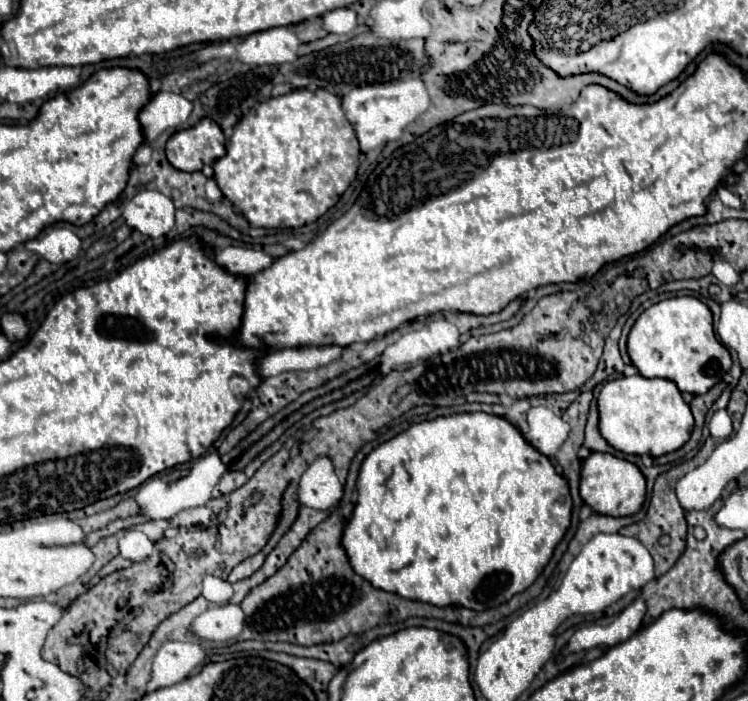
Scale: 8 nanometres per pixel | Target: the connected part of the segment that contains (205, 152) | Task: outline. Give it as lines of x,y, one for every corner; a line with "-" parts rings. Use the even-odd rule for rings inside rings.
203,118
199,120
195,126
187,128
187,130
179,130
175,132
169,140
167,140
167,160
183,172
197,172
201,170
205,164
213,164
217,158
221,158
225,154
225,136
219,128
219,124
211,118

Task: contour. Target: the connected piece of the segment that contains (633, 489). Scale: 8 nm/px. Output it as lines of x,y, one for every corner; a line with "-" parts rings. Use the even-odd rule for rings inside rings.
591,452
591,456
583,462
579,474
579,494
583,502
593,508
595,514
609,514
613,518
621,518
633,516
641,510
645,500
645,478
635,464
615,458
611,454

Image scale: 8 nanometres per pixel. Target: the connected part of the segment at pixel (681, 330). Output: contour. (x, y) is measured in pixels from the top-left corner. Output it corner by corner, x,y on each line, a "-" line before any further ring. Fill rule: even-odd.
695,296
669,298
647,308
629,332
627,352
641,376
671,380
687,394
705,394
731,368
729,350
715,338
711,310

